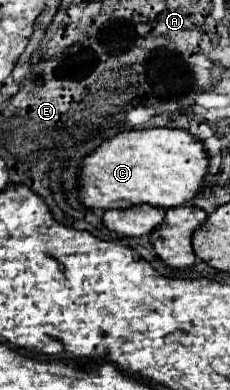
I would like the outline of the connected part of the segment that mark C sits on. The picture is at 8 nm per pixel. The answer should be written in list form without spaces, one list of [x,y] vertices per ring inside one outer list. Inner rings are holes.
[[[152,127],[140,131],[124,131],[98,145],[98,149],[90,151],[84,157],[82,169],[78,171],[78,197],[80,203],[90,209],[128,209],[130,205],[150,203],[158,209],[170,209],[178,205],[186,205],[194,193],[202,187],[204,175],[208,171],[208,155],[200,141],[196,141],[188,131],[168,129],[168,127]]]

